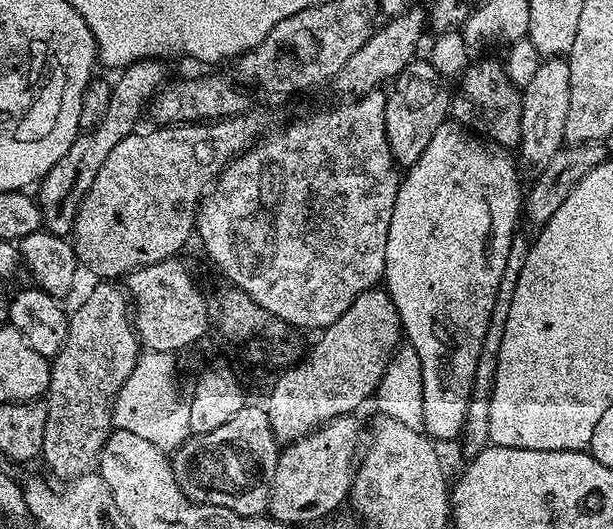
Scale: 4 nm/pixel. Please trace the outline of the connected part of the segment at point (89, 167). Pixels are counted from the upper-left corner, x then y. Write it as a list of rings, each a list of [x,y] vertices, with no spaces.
[[[144,58],[141,62],[135,62],[129,66],[123,67],[119,71],[120,79],[111,83],[112,95],[110,96],[109,107],[106,108],[105,115],[92,129],[85,129],[77,134],[74,144],[46,172],[46,176],[40,179],[38,183],[38,201],[40,203],[40,221],[43,229],[49,230],[59,238],[68,238],[71,235],[78,208],[90,188],[94,184],[94,176],[98,176],[98,168],[106,161],[106,156],[110,156],[110,148],[126,140],[137,129],[136,121],[140,118],[140,113],[144,114],[146,103],[156,94],[158,88],[164,86],[169,77],[168,70],[163,61],[154,58]]]

